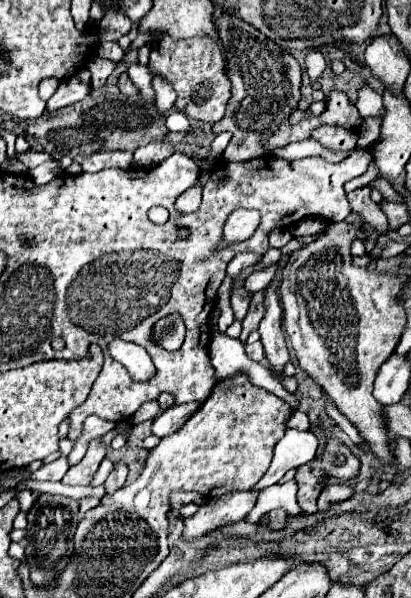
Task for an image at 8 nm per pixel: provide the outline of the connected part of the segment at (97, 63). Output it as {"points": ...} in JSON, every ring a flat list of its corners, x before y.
{"points":[[99,57,91,59,91,63,87,63,87,69,91,71,91,87,93,89,103,87,115,67,117,67,117,63,113,63,109,59,99,59]]}

